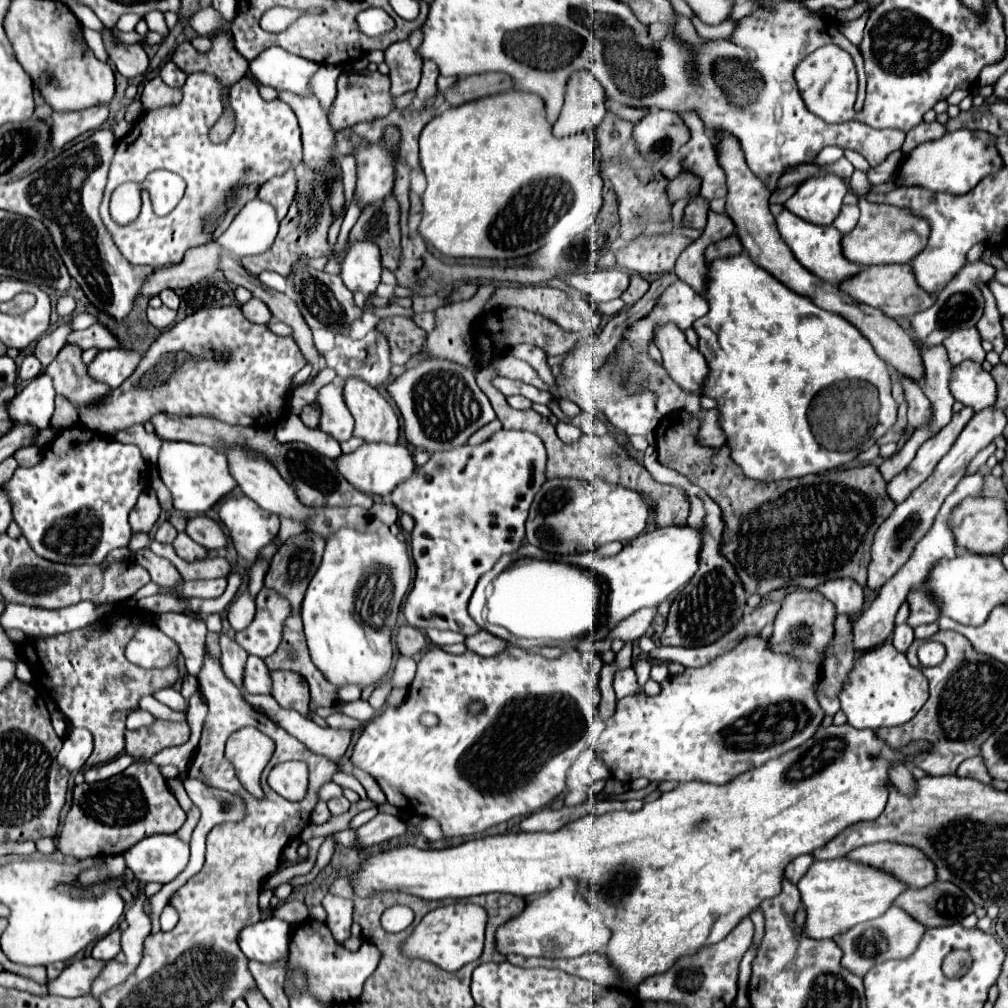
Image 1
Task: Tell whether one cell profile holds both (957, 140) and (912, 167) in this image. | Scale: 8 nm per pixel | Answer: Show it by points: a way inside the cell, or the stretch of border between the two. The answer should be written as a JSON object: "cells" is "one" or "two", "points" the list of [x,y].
{"cells":"one","points":[[934,158]]}

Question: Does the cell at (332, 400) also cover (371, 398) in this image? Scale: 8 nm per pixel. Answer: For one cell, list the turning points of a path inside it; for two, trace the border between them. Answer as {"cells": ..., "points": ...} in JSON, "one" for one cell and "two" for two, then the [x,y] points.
{"cells":"two","points":[[342,383],[345,404],[347,405],[348,411],[351,411],[352,417],[354,418],[353,436]]}

